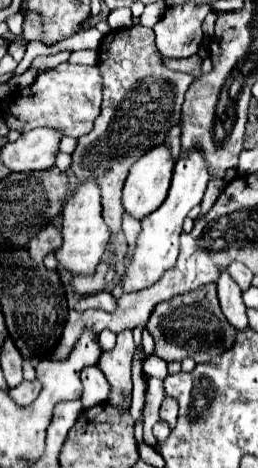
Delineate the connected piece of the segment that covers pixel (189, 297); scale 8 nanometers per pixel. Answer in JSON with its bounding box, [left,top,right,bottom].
[147,283,237,363]

